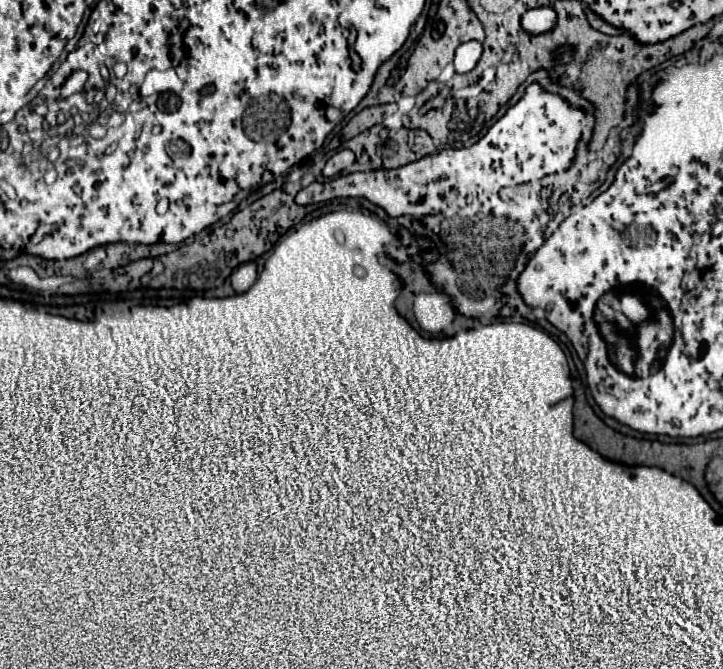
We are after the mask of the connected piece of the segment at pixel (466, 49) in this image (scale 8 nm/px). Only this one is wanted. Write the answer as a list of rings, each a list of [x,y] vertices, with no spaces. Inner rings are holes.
[[[475,40],[461,44],[461,46],[457,48],[455,60],[453,60],[455,72],[457,72],[457,74],[467,74],[467,72],[471,72],[471,70],[477,66],[477,62],[479,62],[481,52],[483,52],[483,46],[481,46],[479,42],[475,42]]]

